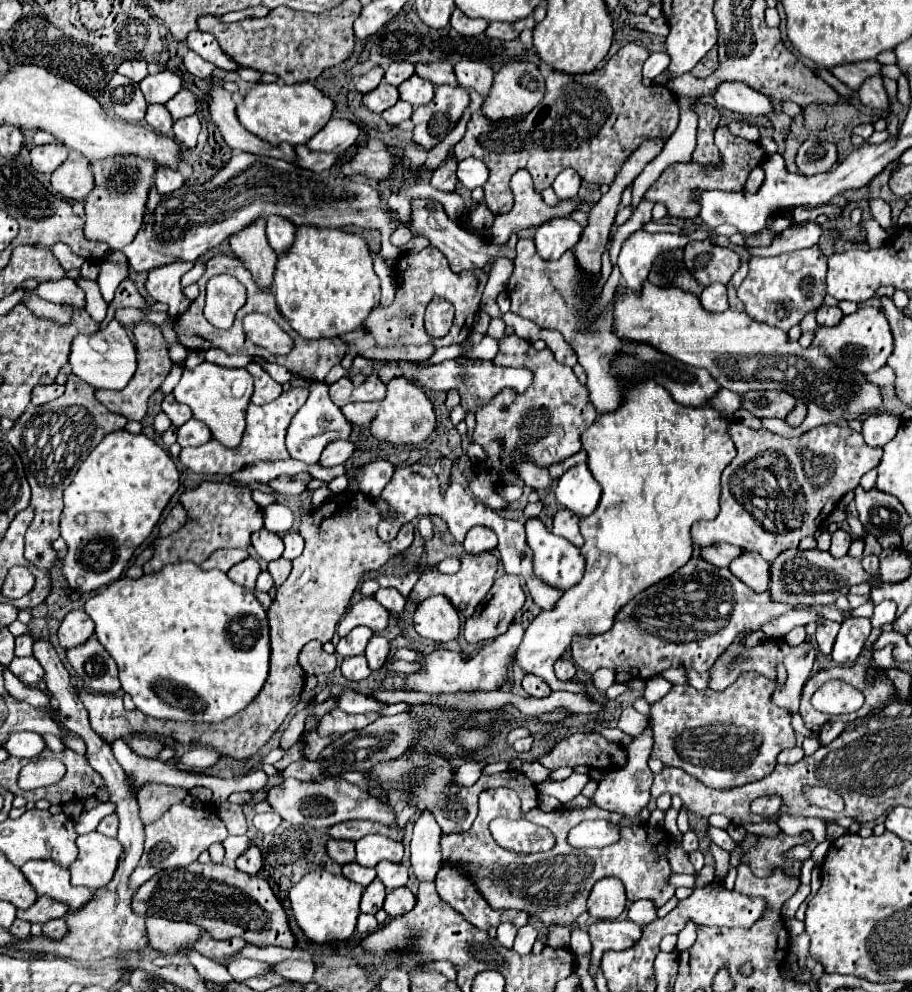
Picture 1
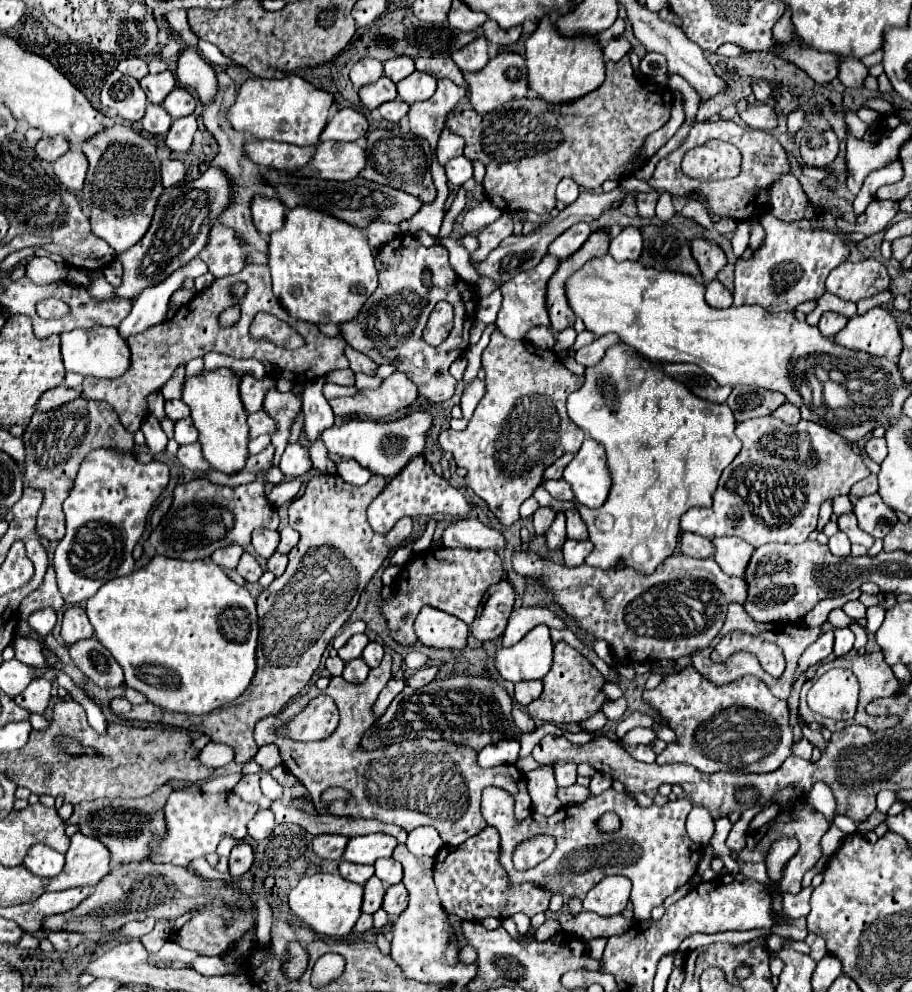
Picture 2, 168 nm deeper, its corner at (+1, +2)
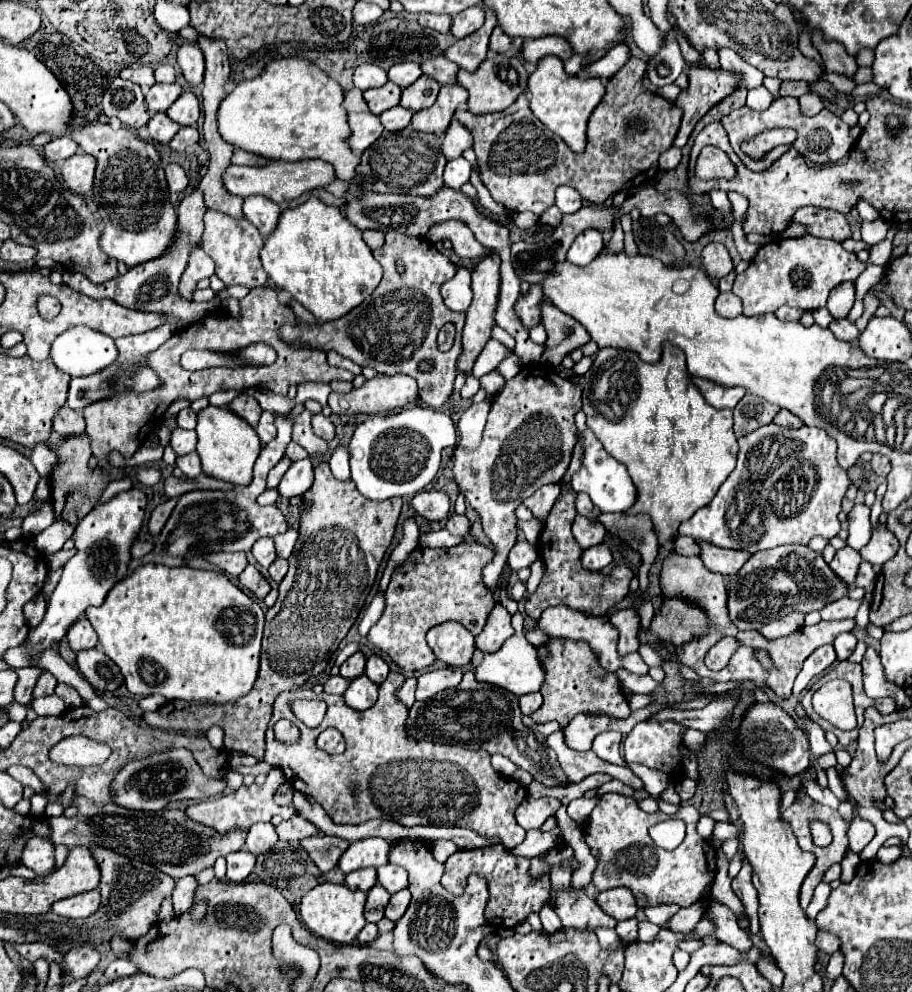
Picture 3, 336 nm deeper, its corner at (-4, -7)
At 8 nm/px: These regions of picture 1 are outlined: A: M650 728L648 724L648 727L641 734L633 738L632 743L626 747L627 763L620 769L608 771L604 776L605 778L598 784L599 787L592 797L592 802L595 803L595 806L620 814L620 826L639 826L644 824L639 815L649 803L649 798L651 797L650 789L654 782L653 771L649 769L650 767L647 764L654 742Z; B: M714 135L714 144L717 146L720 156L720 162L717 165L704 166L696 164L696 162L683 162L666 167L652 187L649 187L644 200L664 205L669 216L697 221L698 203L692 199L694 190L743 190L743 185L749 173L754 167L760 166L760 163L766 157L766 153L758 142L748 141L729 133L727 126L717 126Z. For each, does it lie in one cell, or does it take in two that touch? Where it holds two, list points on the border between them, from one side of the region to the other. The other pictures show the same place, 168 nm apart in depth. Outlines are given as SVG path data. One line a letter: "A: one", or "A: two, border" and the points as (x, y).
A: one
B: one

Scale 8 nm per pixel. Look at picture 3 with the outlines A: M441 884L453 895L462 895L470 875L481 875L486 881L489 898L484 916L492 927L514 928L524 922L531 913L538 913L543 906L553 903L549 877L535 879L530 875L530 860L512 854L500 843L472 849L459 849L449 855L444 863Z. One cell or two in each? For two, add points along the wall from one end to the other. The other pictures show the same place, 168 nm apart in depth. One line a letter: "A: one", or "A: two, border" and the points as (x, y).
A: one

